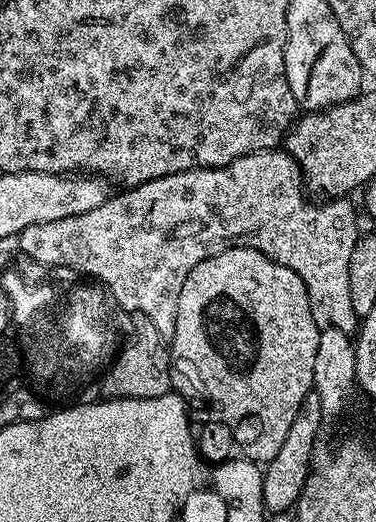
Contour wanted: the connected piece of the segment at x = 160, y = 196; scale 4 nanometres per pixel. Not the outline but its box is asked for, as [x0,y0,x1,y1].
[16,149,360,340]

